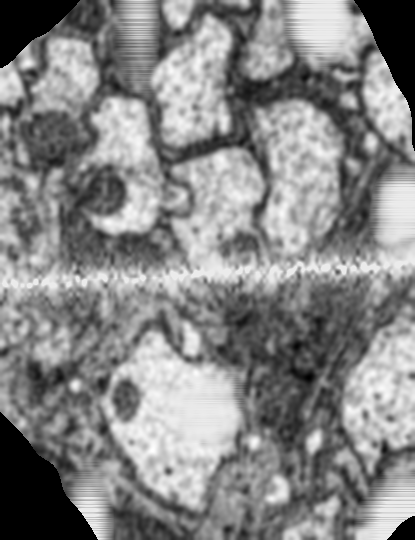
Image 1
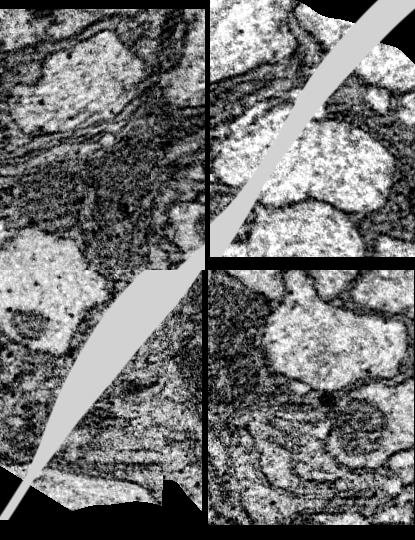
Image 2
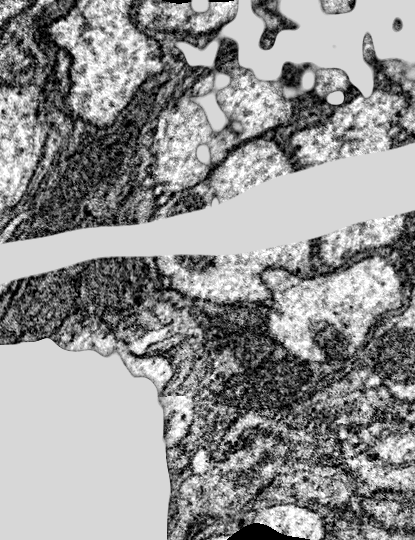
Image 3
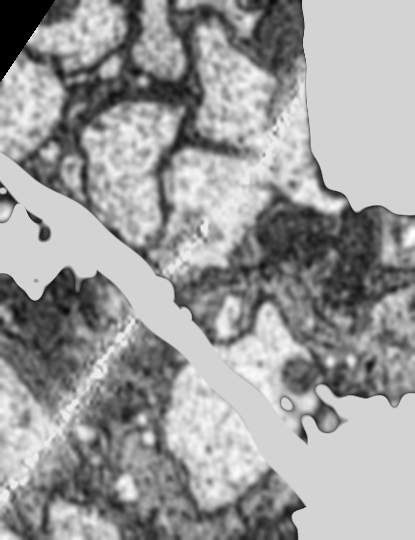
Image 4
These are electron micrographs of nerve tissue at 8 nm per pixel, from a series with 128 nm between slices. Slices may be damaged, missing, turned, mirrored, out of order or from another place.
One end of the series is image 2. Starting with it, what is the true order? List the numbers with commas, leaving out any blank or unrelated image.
2, 3, 1, 4

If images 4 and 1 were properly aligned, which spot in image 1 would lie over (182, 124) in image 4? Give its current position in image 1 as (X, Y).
(246, 127)

